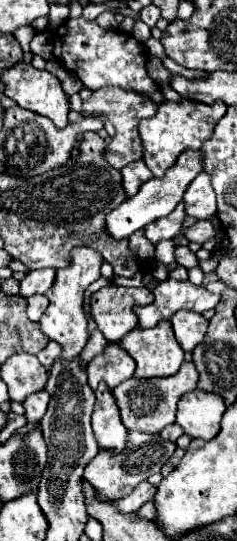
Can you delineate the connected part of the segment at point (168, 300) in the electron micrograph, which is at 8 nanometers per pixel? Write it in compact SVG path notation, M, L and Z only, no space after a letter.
M165 280L155 286L155 302L147 306L135 306L139 318L139 328L153 328L161 320L169 320L179 310L205 312L217 306L221 298L211 294L203 286L193 286L191 282Z

